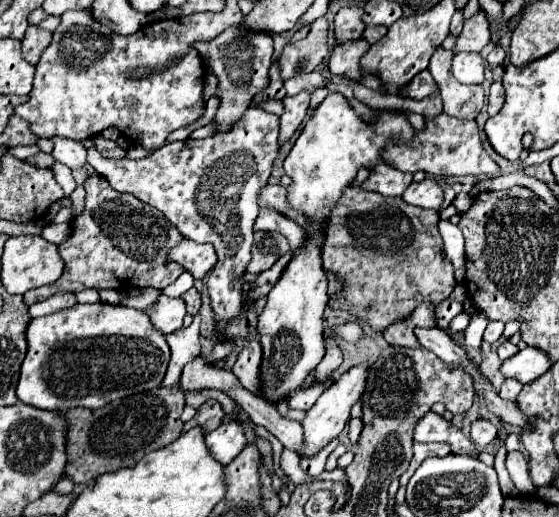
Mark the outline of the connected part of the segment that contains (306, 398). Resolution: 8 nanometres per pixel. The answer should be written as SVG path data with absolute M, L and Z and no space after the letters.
M328 382L328 384L312 384L310 388L304 388L304 390L300 390L300 392L296 392L294 394L294 398L288 402L290 404L290 408L294 408L294 410L308 410L308 408L312 408L314 406L314 402L318 400L318 396L322 394L322 390L324 388L328 388L332 382Z

